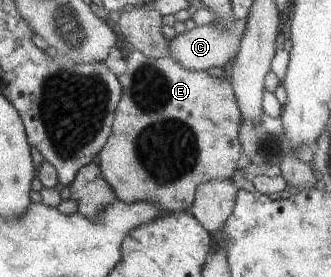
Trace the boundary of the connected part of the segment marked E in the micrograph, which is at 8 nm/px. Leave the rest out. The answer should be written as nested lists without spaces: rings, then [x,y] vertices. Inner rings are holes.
[[[139,50],[129,51],[126,59],[126,72],[118,76],[122,87],[122,94],[117,104],[114,122],[112,123],[112,132],[107,138],[105,145],[98,153],[100,155],[99,167],[103,179],[112,187],[116,199],[123,203],[132,204],[135,202],[151,202],[157,204],[163,212],[187,211],[192,206],[196,189],[204,183],[211,180],[226,180],[233,177],[235,171],[239,169],[242,161],[242,147],[240,144],[240,123],[241,115],[232,85],[228,77],[211,77],[207,70],[193,71],[183,67],[177,60],[165,56],[162,58],[148,58]]]

